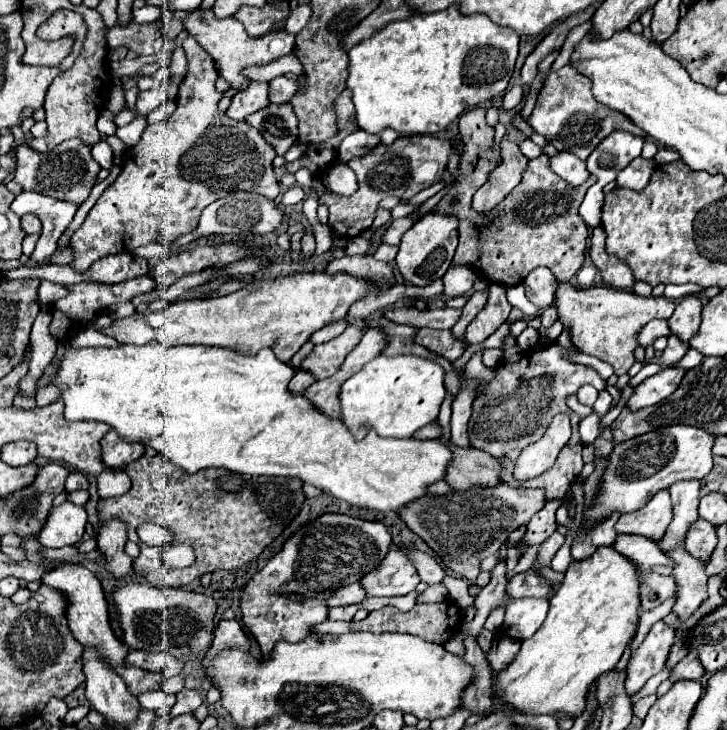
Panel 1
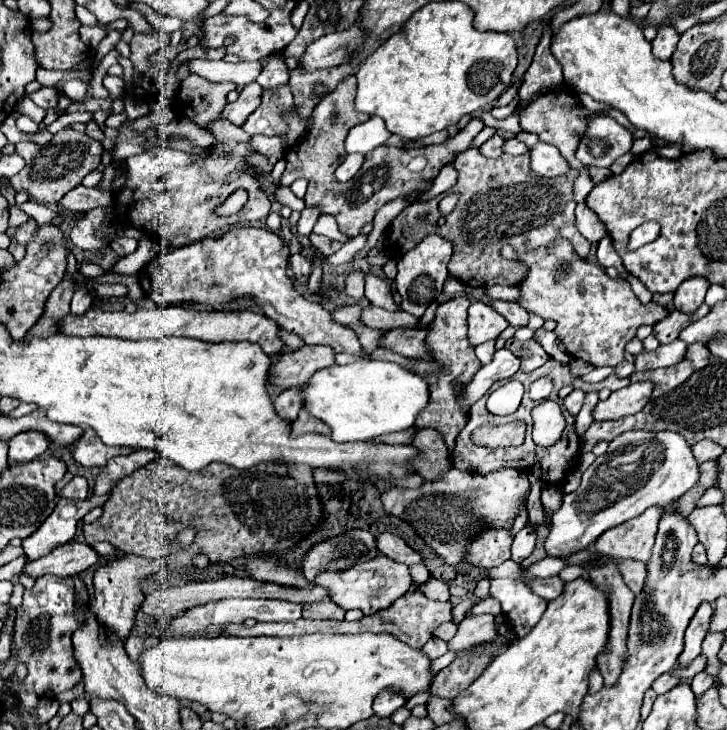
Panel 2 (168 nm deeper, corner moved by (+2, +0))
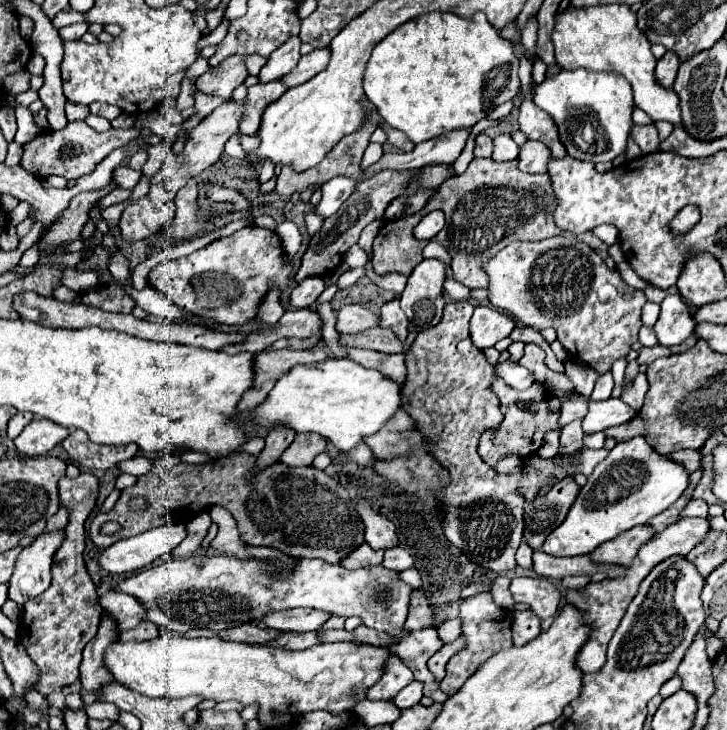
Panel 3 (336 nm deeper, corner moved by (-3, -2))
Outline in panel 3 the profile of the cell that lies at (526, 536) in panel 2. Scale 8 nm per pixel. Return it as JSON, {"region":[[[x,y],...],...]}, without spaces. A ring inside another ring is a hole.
{"region":[[[520,544],[518,552],[516,552],[516,562],[518,562],[518,566],[522,566],[522,568],[530,568],[532,548],[530,548],[528,544]]]}

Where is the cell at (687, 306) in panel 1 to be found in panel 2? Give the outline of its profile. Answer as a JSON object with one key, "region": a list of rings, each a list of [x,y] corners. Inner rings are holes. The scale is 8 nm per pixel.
{"region":[[[697,276],[697,278],[685,280],[685,284],[681,284],[675,290],[675,298],[673,298],[675,310],[685,312],[685,314],[695,312],[703,304],[703,298],[705,298],[707,288],[709,288],[709,282],[705,278],[699,278]]]}

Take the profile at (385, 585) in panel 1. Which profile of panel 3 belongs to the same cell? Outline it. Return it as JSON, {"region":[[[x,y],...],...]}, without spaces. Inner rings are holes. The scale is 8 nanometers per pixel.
{"region":[[[188,556],[188,558],[172,558],[166,560],[160,566],[146,568],[114,586],[116,592],[124,592],[134,596],[144,606],[144,618],[148,622],[154,622],[170,632],[186,634],[194,628],[208,628],[214,632],[222,632],[226,628],[236,628],[242,624],[254,624],[260,622],[266,614],[274,610],[290,610],[290,608],[318,608],[326,610],[336,616],[358,616],[362,618],[364,626],[374,628],[378,632],[386,632],[392,636],[392,644],[388,644],[388,650],[404,660],[404,664],[414,672],[414,680],[420,680],[424,684],[424,696],[430,696],[436,702],[444,702],[448,696],[442,694],[438,680],[434,674],[426,668],[428,658],[442,646],[442,640],[436,634],[436,628],[420,628],[414,632],[408,632],[404,628],[404,622],[408,618],[408,602],[412,588],[398,578],[398,572],[386,570],[384,566],[374,568],[358,568],[358,570],[346,570],[342,566],[334,566],[320,558],[298,558],[296,564],[290,568],[278,568],[278,564],[264,560],[264,558],[234,558],[234,556]]]}

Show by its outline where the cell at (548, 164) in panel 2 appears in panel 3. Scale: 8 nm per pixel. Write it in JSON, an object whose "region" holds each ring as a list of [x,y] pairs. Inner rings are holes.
{"region":[[[528,140],[524,146],[520,146],[518,168],[522,172],[530,172],[530,174],[546,172],[546,162],[550,162],[550,156],[552,156],[550,150],[546,150],[546,146],[542,142]]]}

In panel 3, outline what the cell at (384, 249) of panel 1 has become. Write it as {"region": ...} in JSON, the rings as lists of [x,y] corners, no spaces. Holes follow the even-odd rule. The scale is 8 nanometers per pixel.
{"region":[[[348,268],[340,278],[338,278],[338,288],[350,288],[360,276],[364,276],[364,268]]]}

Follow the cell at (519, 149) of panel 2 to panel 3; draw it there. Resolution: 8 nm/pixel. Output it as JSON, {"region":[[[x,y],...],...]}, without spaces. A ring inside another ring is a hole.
{"region":[[[500,134],[494,138],[494,152],[492,152],[492,160],[496,162],[508,162],[508,160],[516,160],[518,158],[518,146],[516,142],[510,138],[510,134]]]}

